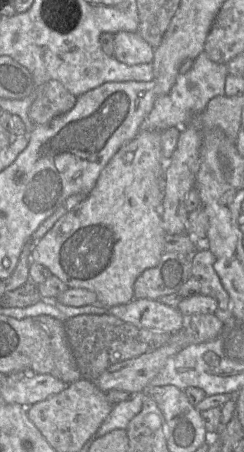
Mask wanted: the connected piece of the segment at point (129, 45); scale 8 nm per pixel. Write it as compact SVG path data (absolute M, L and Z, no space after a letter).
M120 31L114 34L114 57L127 65L152 63L154 49L137 31Z

